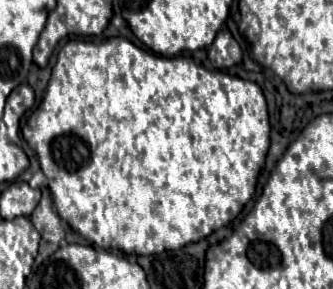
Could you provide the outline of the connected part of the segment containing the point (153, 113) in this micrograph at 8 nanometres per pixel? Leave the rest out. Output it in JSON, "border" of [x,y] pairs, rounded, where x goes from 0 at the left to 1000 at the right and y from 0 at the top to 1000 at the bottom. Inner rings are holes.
{"border":[[[339,128],[294,149],[264,135],[210,138],[171,190],[171,218],[159,232],[141,322],[129,356],[87,405],[69,439],[69,474],[93,516],[105,516],[123,585],[147,626],[147,654],[159,668],[159,696],[183,758],[195,758],[219,799],[255,820],[267,841],[303,862],[345,862],[345,848],[372,879],[465,882],[489,869],[526,869],[568,841],[628,820],[640,799],[694,772],[736,716],[736,702],[760,682],[772,606],[796,564],[796,536],[808,522],[808,391],[790,315],[760,280],[691,260],[661,242],[625,242],[589,218],[568,190],[489,197],[435,176],[369,128]]]}

